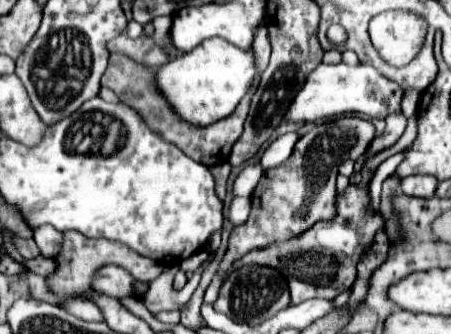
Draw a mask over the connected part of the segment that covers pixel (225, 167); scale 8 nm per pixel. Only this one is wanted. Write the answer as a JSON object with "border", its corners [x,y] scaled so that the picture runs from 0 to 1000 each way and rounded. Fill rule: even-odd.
{"border":[[[506,485],[479,491],[479,497],[466,503],[466,515],[475,521],[475,539],[479,539],[479,581],[497,605],[497,593],[501,593],[501,545],[506,545],[506,527],[510,527],[510,491]]]}

